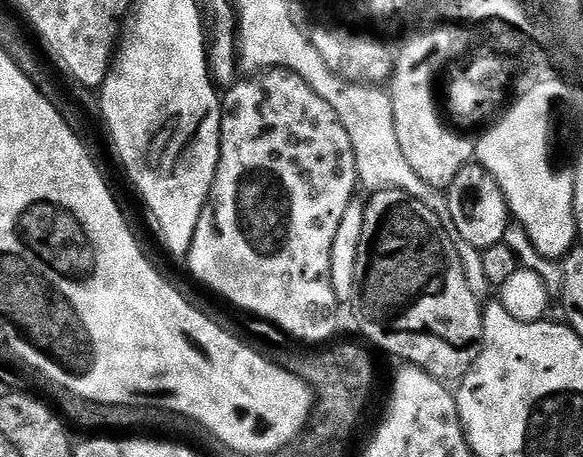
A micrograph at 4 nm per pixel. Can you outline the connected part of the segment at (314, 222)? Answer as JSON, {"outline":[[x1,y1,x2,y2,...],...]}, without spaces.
{"outline":[[266,69,255,75,248,75,245,81,237,80,222,97,218,171,214,175,208,202,202,211,202,219,198,219,198,227,194,231,192,246,186,258,189,271,206,288,213,289,218,296,225,297,230,304,237,305,238,308,245,309,246,312,253,313,254,316,261,317,272,325,277,325,284,333,289,333,300,341,331,342,333,340,331,337,336,333,338,302,330,275,330,251,334,251,334,235,338,235,342,215,357,196,359,180,354,159,354,143,350,143,350,135,346,127,342,127,342,119,338,119,334,107,330,107,330,103,326,103,326,99,322,99,318,91,310,88,306,79,302,79,297,73,291,73,288,69]]}

